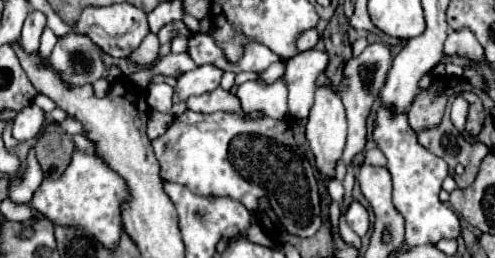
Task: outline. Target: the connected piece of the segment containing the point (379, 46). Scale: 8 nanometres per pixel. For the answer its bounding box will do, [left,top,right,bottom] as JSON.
[338,42,390,210]

